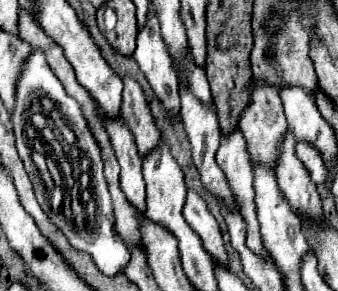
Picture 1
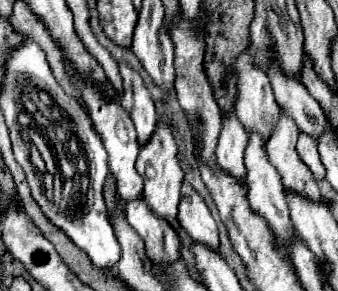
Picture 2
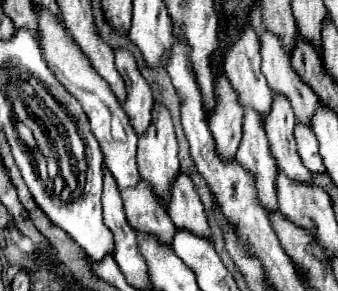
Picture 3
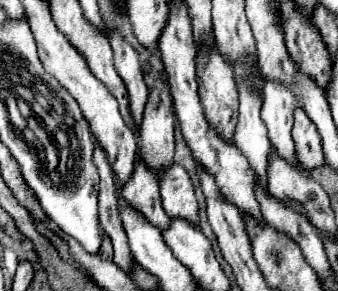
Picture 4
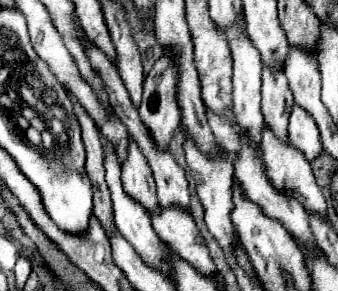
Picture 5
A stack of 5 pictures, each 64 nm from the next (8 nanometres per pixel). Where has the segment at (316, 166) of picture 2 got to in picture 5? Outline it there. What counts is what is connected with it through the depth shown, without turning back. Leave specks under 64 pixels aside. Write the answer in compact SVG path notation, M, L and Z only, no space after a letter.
M294 104L290 112L288 142L294 144L300 152L304 152L308 160L316 158L322 152L322 142L320 142L320 132L316 128L316 122L298 104Z

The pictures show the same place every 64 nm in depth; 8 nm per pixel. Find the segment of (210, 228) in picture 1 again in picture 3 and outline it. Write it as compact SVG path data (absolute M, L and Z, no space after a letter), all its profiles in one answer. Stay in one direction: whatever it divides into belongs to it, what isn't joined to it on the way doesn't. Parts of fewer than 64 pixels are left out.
M178 172L170 186L170 196L166 200L166 212L178 228L186 228L200 236L210 236L210 226L204 216L204 206L194 190L188 174Z

